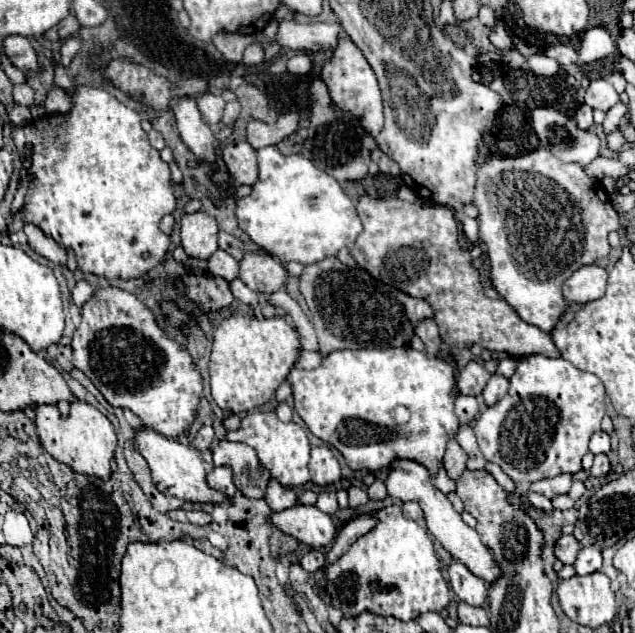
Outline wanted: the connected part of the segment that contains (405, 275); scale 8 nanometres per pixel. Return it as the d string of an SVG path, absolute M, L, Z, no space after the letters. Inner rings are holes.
M363 195L357 203L357 213L363 223L363 233L351 247L351 257L373 279L385 281L385 285L393 285L411 297L425 299L437 313L437 327L447 345L471 347L479 343L483 349L505 351L511 357L535 353L559 357L549 333L535 325L527 325L507 301L483 295L479 271L471 265L469 251L459 247L458 223L449 207L421 207L395 197Z

